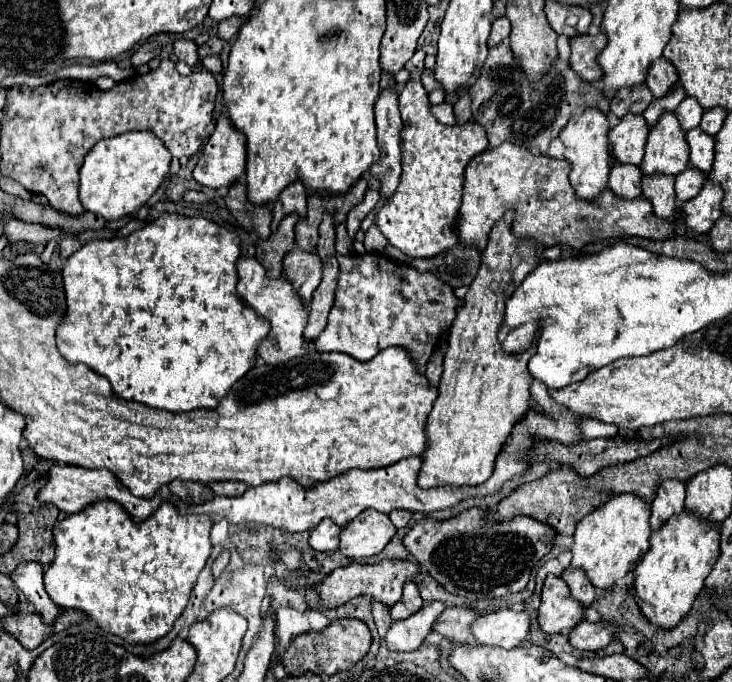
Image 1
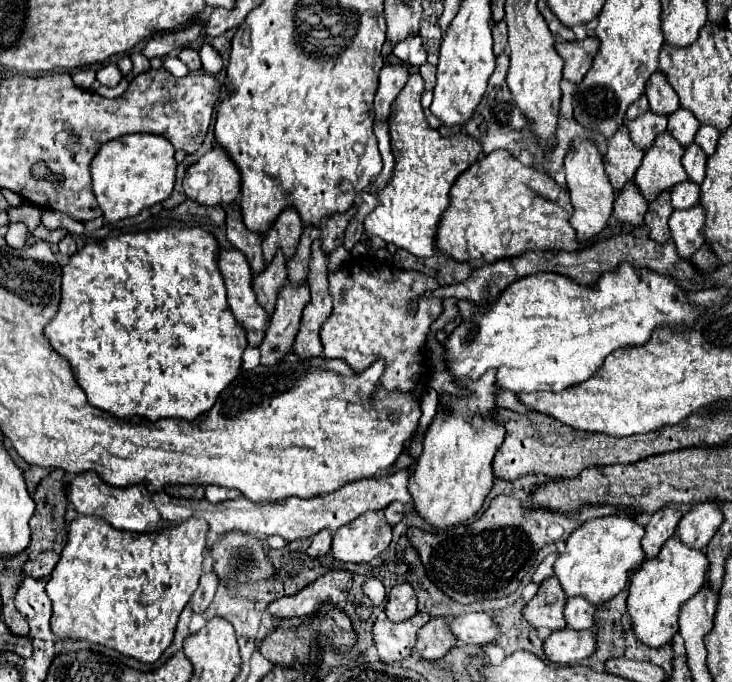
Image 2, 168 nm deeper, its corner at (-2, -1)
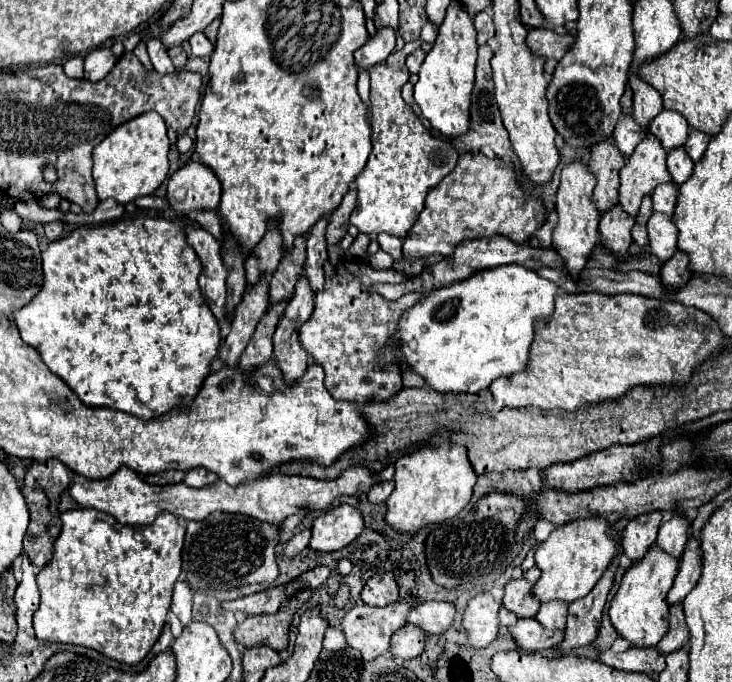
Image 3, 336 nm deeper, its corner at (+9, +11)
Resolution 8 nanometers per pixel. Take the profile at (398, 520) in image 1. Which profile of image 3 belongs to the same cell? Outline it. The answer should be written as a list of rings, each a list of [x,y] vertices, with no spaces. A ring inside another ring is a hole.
[[[388,480],[388,482],[380,482],[380,484],[376,484],[376,486],[370,488],[370,492],[368,492],[368,500],[370,500],[372,504],[386,502],[386,498],[392,494],[392,490],[394,490],[394,482],[392,482],[392,480]]]

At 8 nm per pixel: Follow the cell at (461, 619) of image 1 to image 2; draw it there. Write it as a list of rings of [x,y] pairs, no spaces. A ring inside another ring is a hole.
[[[431,618],[417,634],[417,644],[415,650],[427,658],[427,660],[437,660],[443,658],[449,648],[457,644],[455,636],[451,636],[451,628],[447,628],[445,618]]]

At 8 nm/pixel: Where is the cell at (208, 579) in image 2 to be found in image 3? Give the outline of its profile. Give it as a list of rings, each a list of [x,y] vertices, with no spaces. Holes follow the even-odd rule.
[[[178,580],[176,586],[174,586],[174,596],[172,596],[172,614],[178,616],[178,620],[182,622],[182,626],[188,626],[192,616],[190,616],[190,610],[192,610],[192,590],[188,586],[188,582],[184,580]]]

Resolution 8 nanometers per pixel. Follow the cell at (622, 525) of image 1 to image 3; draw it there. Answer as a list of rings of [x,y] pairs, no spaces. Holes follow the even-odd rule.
[[[586,518],[586,520],[574,520],[560,528],[556,528],[538,548],[536,548],[536,566],[542,570],[542,576],[538,584],[532,588],[534,598],[542,602],[538,614],[534,616],[544,628],[548,630],[564,630],[566,628],[566,612],[568,604],[584,598],[594,584],[600,580],[608,564],[612,562],[612,556],[616,554],[616,544],[608,536],[610,524],[600,518]],[[562,600],[562,602],[552,602]],[[546,602],[546,604],[544,604]],[[568,602],[568,604],[564,604]]]

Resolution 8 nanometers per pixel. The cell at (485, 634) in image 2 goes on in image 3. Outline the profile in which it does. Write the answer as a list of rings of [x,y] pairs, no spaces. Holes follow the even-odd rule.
[[[422,602],[408,614],[408,624],[422,628],[426,634],[442,634],[454,620],[454,606],[450,602]]]

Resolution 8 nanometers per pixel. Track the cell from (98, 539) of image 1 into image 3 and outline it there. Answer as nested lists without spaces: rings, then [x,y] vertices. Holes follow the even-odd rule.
[[[92,508],[64,512],[54,556],[36,576],[42,594],[40,608],[34,614],[36,638],[86,646],[112,660],[136,666],[150,652],[166,624],[172,586],[182,570],[184,532],[184,524],[170,512],[162,512],[150,526],[124,526],[114,516]]]

